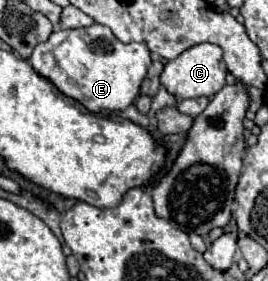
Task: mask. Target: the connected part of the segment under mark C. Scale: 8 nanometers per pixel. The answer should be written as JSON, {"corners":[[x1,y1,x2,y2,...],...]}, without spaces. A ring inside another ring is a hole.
{"corners":[[213,43,193,45,185,49,177,59,167,61,161,73,161,85,177,99,191,99,191,97,201,97,201,95,213,97,225,85,225,75,227,75,227,67,221,55,223,51,219,45,213,45]]}

